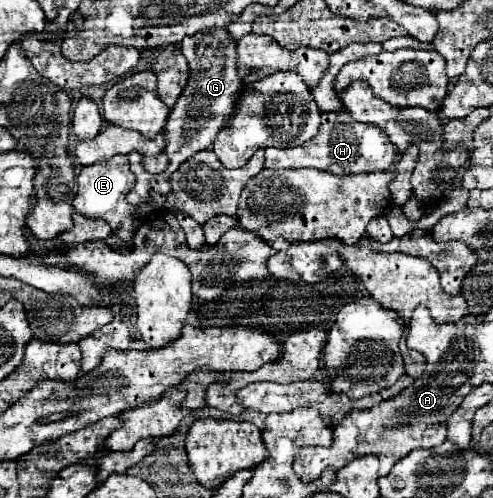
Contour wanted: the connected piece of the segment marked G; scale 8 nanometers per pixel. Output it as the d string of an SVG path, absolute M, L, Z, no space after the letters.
M225 28L203 30L201 34L183 38L181 50L185 54L185 60L189 62L189 82L181 92L181 98L177 98L163 132L165 154L169 156L169 166L163 176L171 176L173 170L195 152L211 148L221 122L225 122L225 118L233 114L243 90L243 82L235 70L235 40Z

